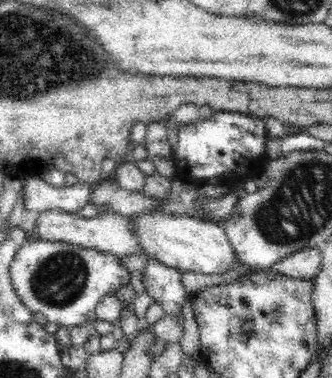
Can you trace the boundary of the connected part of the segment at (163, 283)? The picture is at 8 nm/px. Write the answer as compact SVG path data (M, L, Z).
M147 256L148 265L142 279L145 291L159 304L162 312L173 318L182 318L182 306L186 304L187 292L182 286L182 273L178 269L164 267Z

